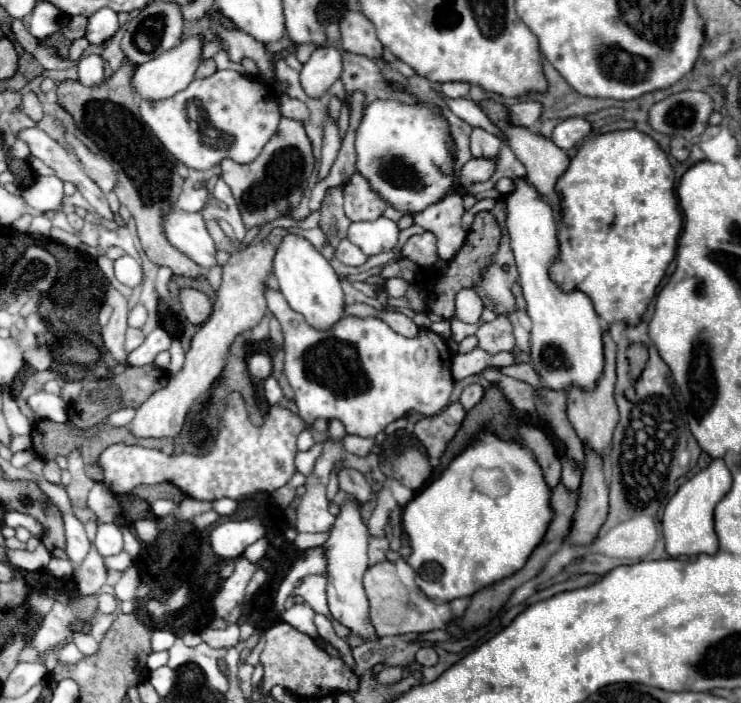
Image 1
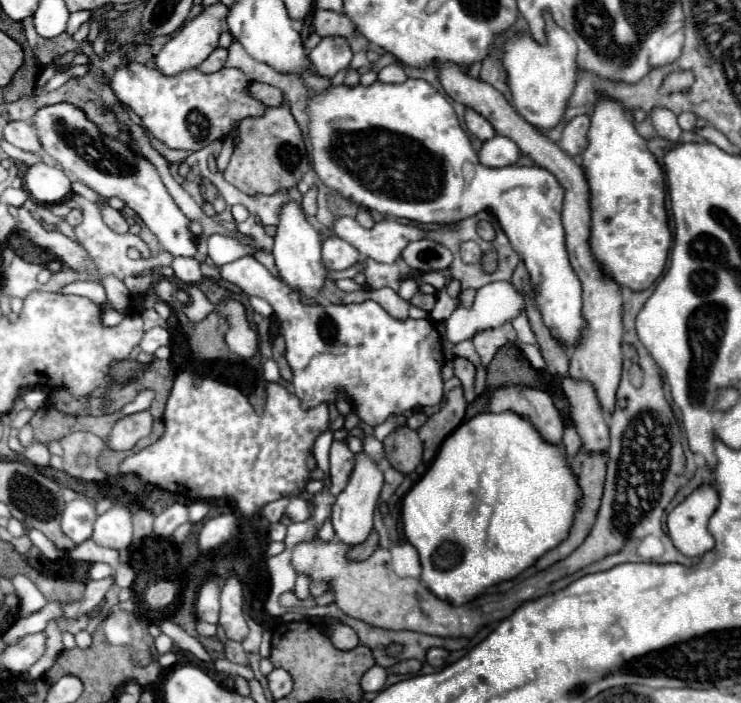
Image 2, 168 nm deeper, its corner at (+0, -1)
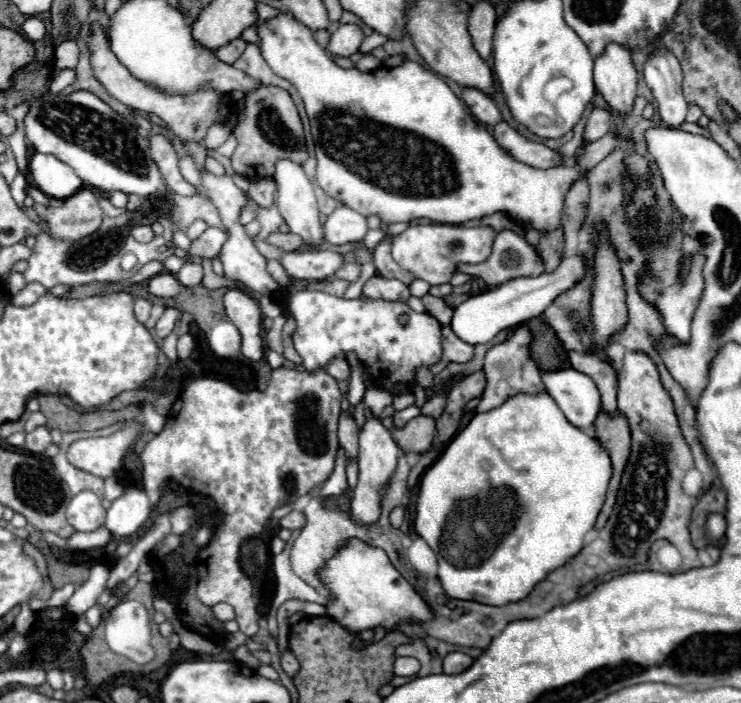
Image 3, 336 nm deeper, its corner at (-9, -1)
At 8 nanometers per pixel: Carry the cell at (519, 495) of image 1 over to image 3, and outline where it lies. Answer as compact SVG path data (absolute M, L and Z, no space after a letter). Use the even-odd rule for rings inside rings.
M520 393L520 395L510 397L504 405L500 405L492 411L476 413L472 417L472 421L450 441L450 445L444 449L440 459L424 473L424 477L420 481L418 501L416 501L414 529L432 547L432 551L436 551L438 579L448 597L476 601L476 603L484 603L484 605L506 605L512 601L522 601L532 591L532 587L538 581L542 581L550 571L554 571L556 567L564 565L566 561L570 561L574 555L580 553L584 535L594 527L596 517L602 509L610 475L612 475L612 465L610 465L608 453L600 447L600 443L594 437L590 437L588 433L584 433L578 427L574 427L572 423L568 423L548 393L540 393L540 395ZM514 483L528 483L528 491L524 493L524 485L520 485L522 489L516 491Z

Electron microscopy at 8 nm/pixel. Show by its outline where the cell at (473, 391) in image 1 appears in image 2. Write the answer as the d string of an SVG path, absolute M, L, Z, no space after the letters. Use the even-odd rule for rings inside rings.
M455 357L453 363L455 363L455 375L457 375L457 377L461 379L461 383L463 383L467 401L473 401L473 399L475 399L475 391L473 391L475 367L473 367L473 363L471 363L469 359L465 359L465 357Z

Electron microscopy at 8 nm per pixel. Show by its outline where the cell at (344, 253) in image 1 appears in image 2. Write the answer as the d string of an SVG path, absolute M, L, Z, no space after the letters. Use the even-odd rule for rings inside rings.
M325 239L323 241L323 251L321 251L321 261L327 271L341 271L351 265L355 265L361 259L361 253L345 243L343 239Z

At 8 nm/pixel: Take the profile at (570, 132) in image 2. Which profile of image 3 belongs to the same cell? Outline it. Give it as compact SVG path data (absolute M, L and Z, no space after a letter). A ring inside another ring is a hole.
M592 109L590 117L586 119L584 127L584 141L592 143L596 139L602 139L604 135L610 133L612 127L612 115L608 109Z

